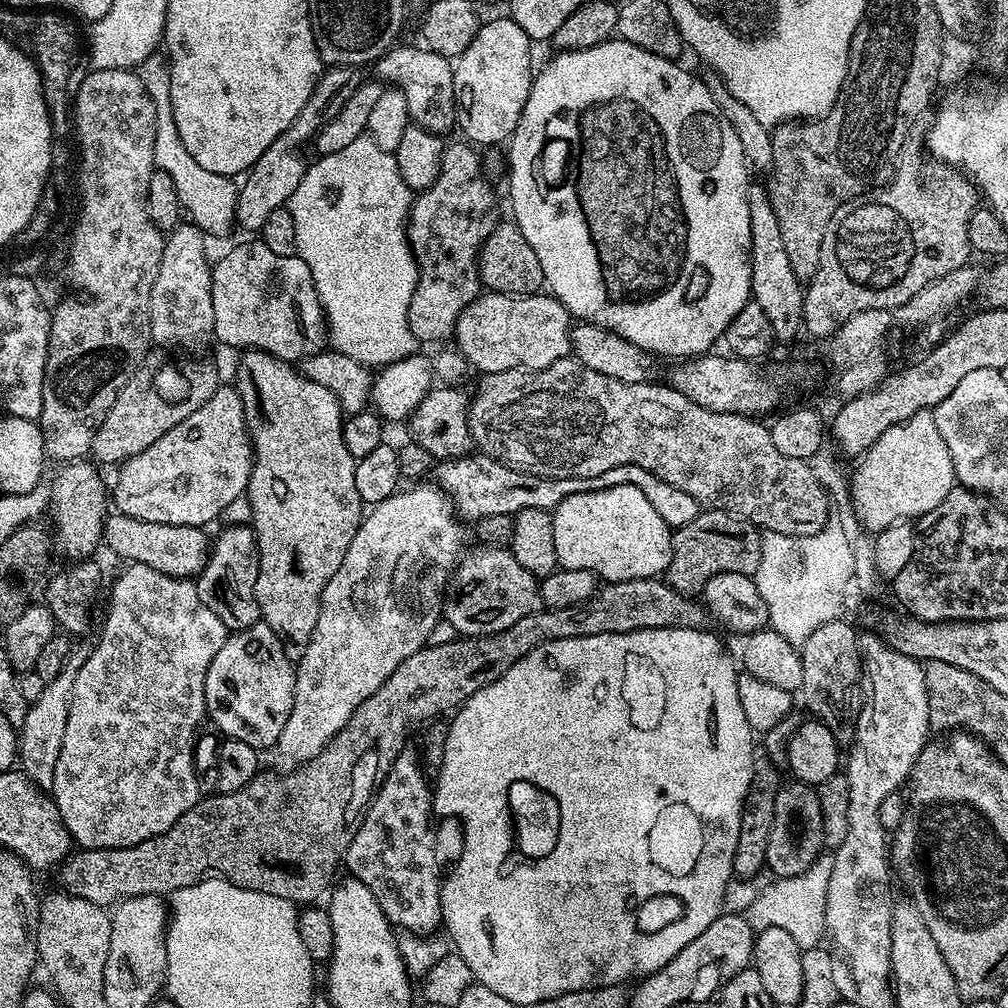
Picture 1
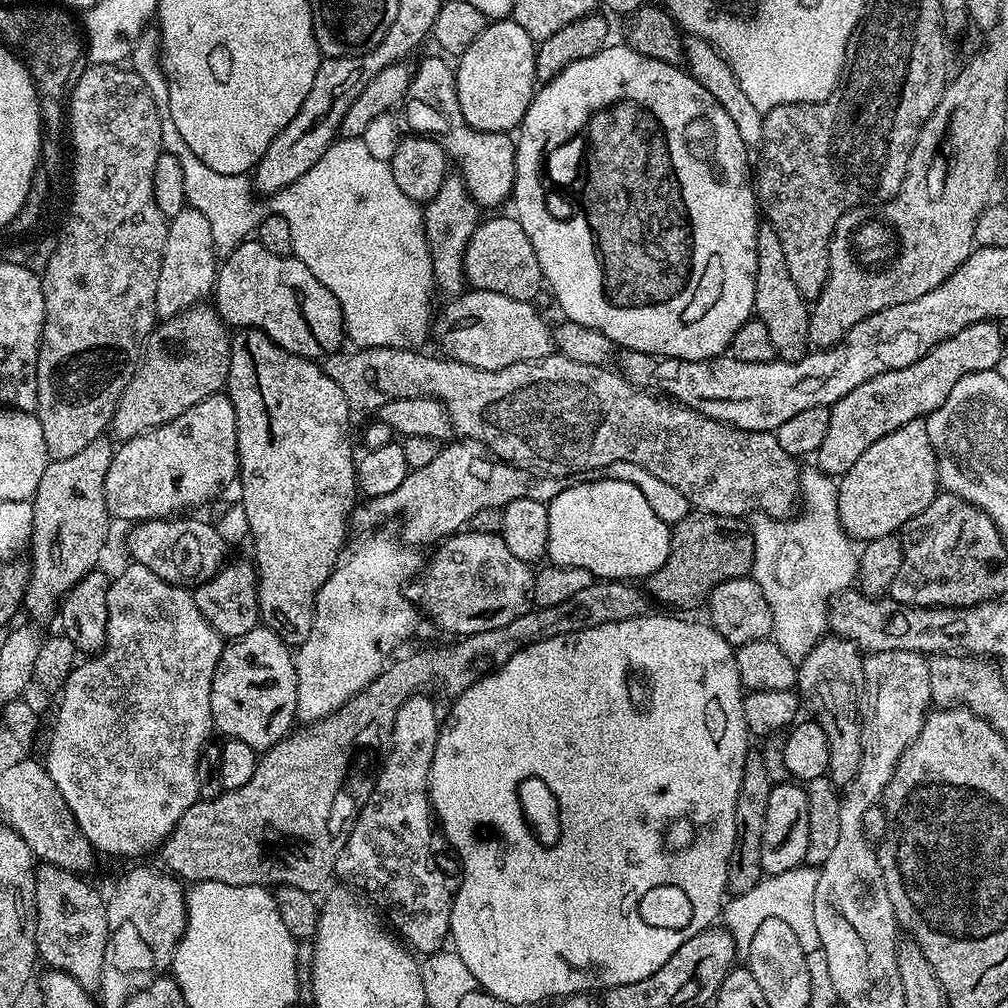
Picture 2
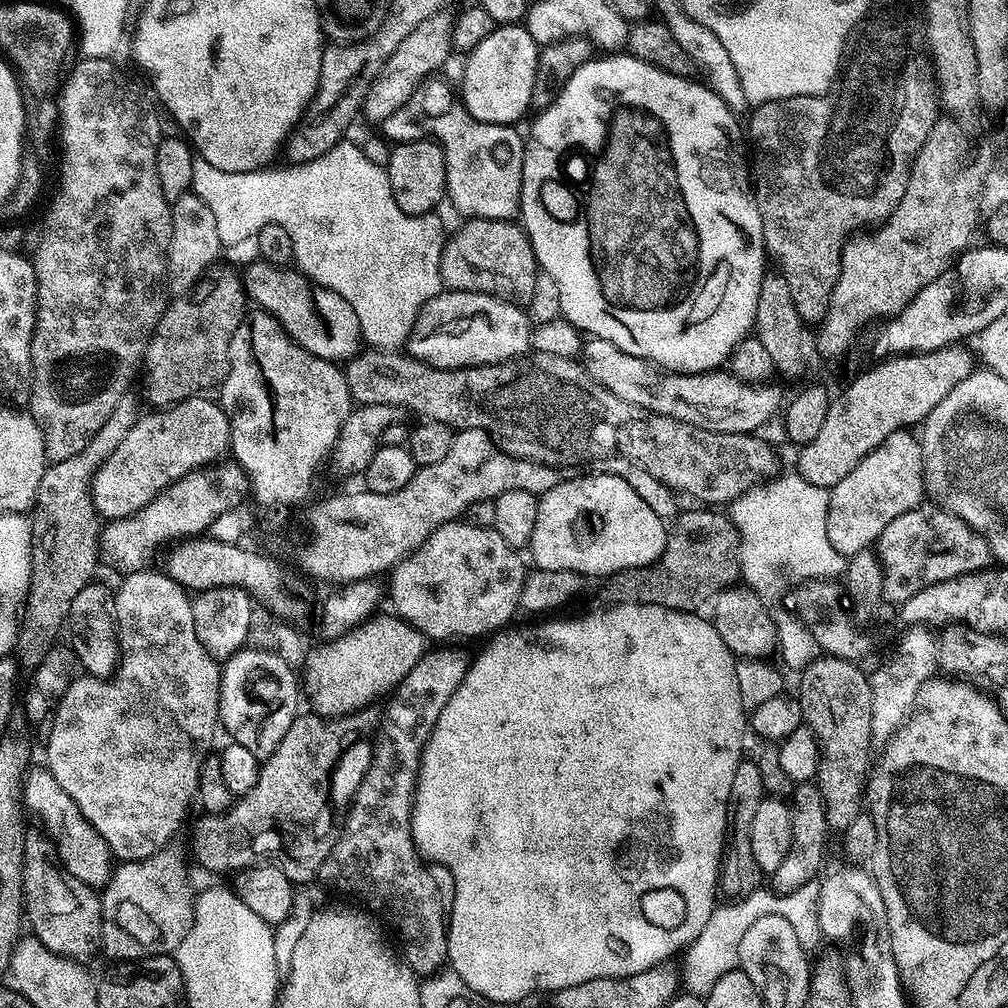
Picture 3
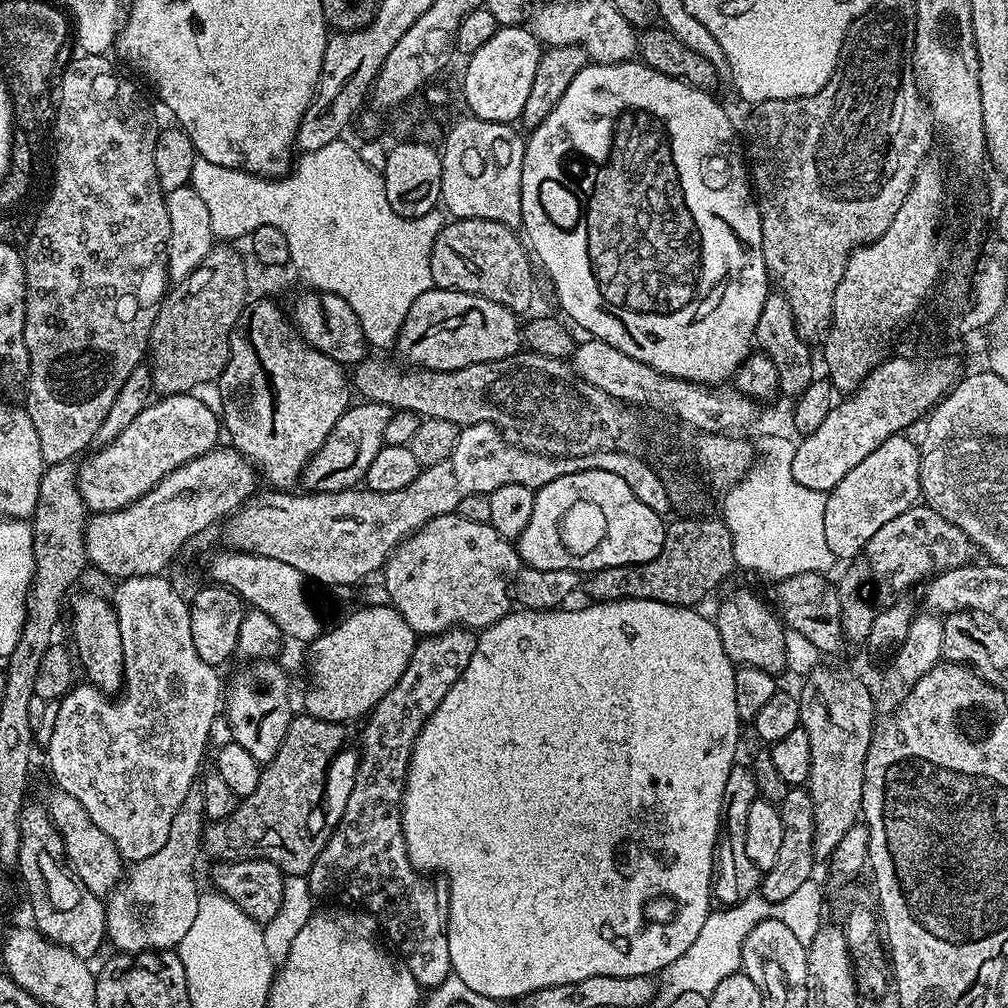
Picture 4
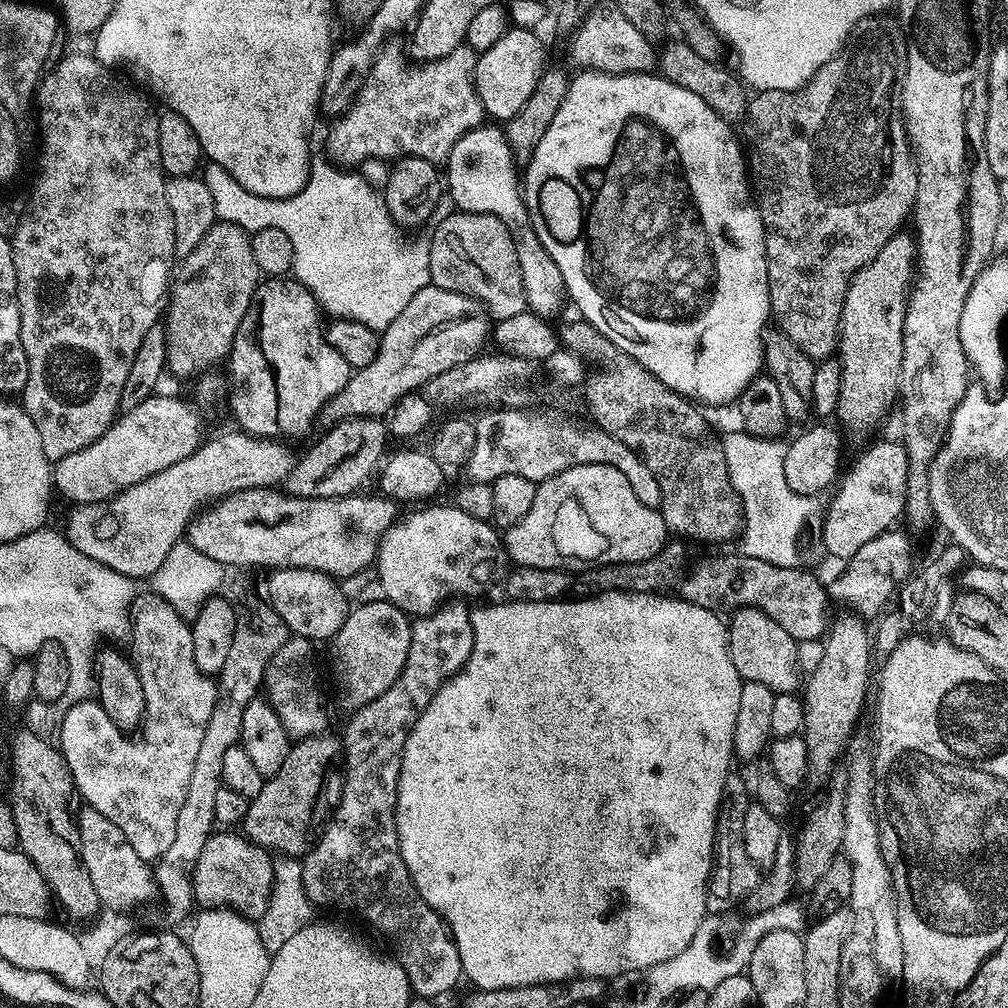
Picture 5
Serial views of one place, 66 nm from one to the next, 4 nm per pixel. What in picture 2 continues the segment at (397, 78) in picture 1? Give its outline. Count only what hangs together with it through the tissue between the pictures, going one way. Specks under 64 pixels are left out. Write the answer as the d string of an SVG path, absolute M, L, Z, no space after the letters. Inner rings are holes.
M430 56L417 63L402 106L403 125L417 135L439 138L445 153L458 162L468 193L477 204L482 208L498 206L511 197L516 181L515 139L505 132L478 131L462 118L455 69L446 62L447 59L440 58Z

